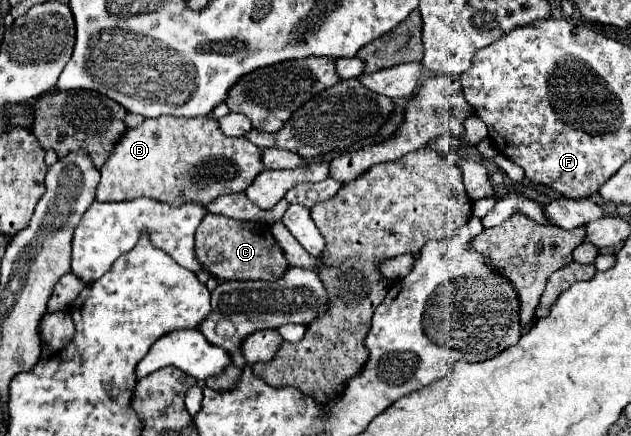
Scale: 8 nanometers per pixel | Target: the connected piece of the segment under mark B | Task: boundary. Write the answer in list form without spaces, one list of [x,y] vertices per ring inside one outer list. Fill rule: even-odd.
[[[207,115],[207,117],[195,117],[195,119],[175,119],[175,117],[157,117],[157,119],[145,119],[139,127],[135,129],[127,129],[123,133],[123,137],[117,141],[117,145],[113,147],[113,151],[109,153],[107,161],[103,163],[101,167],[101,181],[99,181],[99,187],[97,187],[97,199],[99,201],[131,201],[131,199],[137,199],[137,197],[149,197],[149,199],[157,199],[161,203],[167,203],[167,205],[183,205],[183,203],[199,203],[199,205],[209,205],[213,199],[221,197],[221,195],[229,195],[229,193],[241,193],[245,191],[251,181],[265,169],[261,157],[259,157],[261,149],[257,145],[253,145],[251,141],[243,139],[243,137],[227,137],[223,135],[223,131],[219,129],[219,123],[213,115]]]

